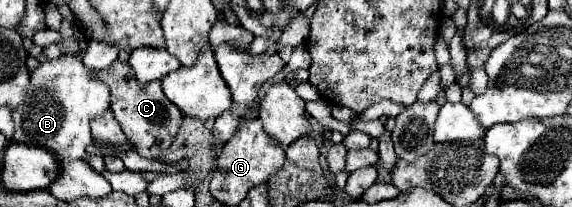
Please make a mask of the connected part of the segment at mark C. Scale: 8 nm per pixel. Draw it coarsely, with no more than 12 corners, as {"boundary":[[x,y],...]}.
{"boundary":[[115,61],[93,71],[141,157],[157,161],[183,113],[161,83],[137,87]]}

